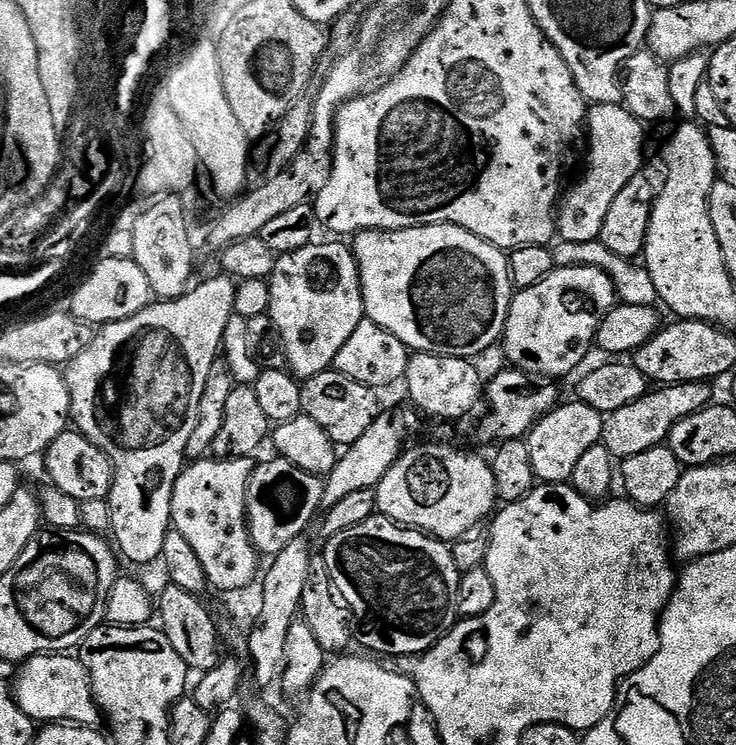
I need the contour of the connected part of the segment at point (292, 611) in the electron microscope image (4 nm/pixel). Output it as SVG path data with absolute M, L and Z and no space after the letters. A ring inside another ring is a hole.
M301 538L290 542L286 550L277 556L271 557L272 564L263 573L263 611L258 617L258 622L251 633L248 634L250 654L252 655L251 667L256 667L256 680L262 687L268 688L272 683L277 683L278 677L284 667L286 654L286 636L290 626L301 615L302 590L306 590L306 578L312 565L313 553L308 552L307 539Z

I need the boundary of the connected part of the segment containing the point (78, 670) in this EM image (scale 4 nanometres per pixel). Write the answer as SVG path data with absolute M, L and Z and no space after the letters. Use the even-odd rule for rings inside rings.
M72 654L31 656L19 665L14 695L22 714L45 725L67 722L81 728L96 728L102 720L100 707L92 697L92 683L83 662ZM44 720L44 721L40 721Z

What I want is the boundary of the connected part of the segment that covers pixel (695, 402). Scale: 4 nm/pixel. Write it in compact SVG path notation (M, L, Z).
M707 383L670 384L650 390L642 398L630 402L630 406L622 406L622 410L614 410L604 416L604 439L606 450L617 461L630 458L634 454L642 454L642 450L659 448L667 441L670 430L682 418L690 418L698 410L709 407L714 397Z

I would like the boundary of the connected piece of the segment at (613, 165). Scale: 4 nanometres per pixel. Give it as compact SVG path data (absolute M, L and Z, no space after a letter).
M623 103L619 104L592 104L588 110L586 121L586 140L588 136L588 169L584 177L573 186L567 189L566 195L559 201L558 215L556 218L556 230L559 239L563 242L590 242L599 240L602 222L606 222L606 214L610 211L610 205L614 198L622 194L626 182L630 178L641 175L644 164L644 128L645 125L630 114Z

